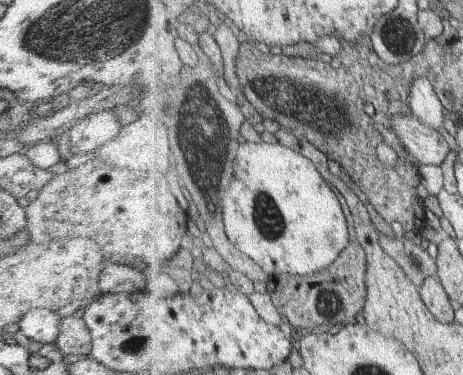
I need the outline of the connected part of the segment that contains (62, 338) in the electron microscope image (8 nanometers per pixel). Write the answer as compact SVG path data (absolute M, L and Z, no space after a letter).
M62 318L59 321L59 334L54 345L70 357L86 355L91 348L91 339L88 328L82 318Z

